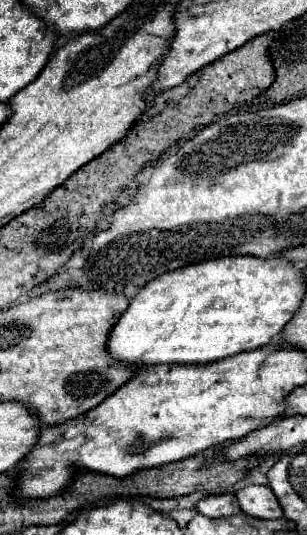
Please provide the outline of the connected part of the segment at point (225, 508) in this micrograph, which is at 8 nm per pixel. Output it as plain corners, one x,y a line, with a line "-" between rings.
222,493
222,495
208,495
198,501
198,511
208,517
230,517
240,513
240,505
236,495

